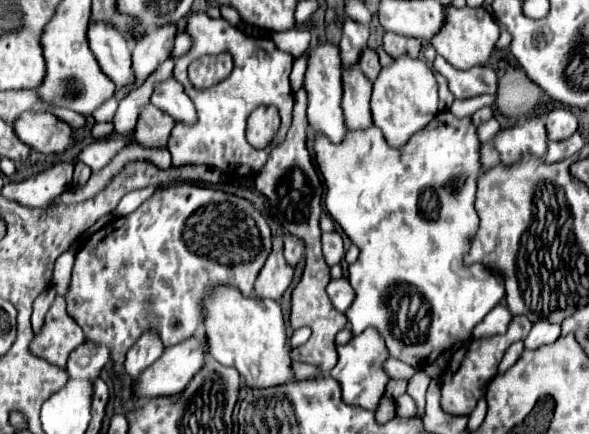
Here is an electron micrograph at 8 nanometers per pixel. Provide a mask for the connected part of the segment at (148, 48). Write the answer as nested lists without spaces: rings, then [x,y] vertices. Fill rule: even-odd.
[[[169,25],[169,27],[161,27],[161,29],[155,29],[155,31],[149,31],[147,37],[143,37],[133,53],[131,53],[131,65],[135,65],[135,85],[131,85],[129,91],[135,91],[149,75],[151,75],[151,69],[155,69],[155,65],[161,65],[171,49],[173,49],[173,39],[175,39],[175,25]]]

